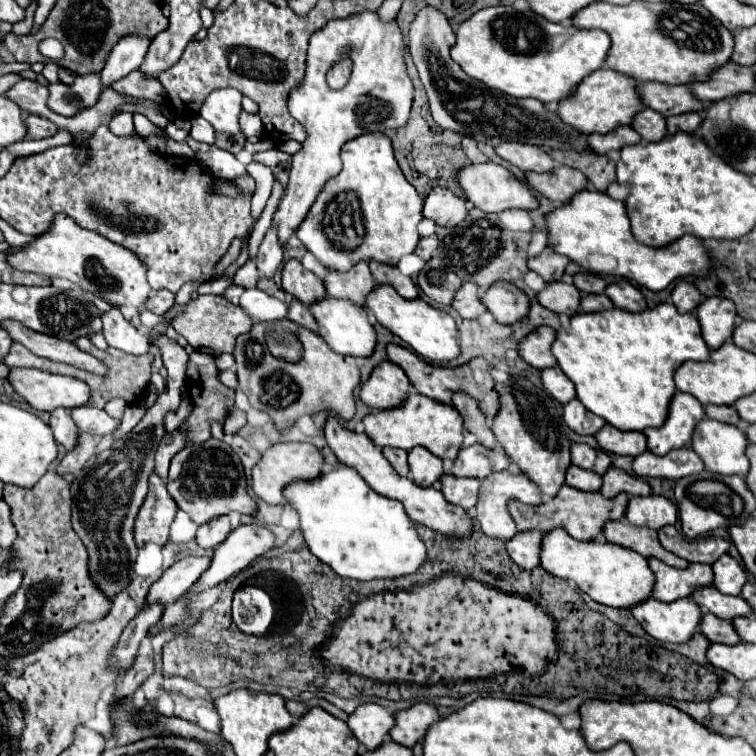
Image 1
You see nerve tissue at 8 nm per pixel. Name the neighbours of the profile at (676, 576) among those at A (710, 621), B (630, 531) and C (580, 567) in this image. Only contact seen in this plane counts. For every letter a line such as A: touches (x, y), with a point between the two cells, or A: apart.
A: apart
B: touches (668, 563)
C: touches (653, 575)

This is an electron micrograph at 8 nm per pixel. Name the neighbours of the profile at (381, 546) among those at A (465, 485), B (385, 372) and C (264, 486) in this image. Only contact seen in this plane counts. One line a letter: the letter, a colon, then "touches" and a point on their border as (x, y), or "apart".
A: apart
B: apart
C: touches (295, 480)

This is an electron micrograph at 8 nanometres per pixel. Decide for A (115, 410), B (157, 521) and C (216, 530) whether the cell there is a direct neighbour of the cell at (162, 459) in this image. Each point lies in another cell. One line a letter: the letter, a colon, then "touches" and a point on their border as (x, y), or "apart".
A: apart
B: touches (159, 476)
C: apart

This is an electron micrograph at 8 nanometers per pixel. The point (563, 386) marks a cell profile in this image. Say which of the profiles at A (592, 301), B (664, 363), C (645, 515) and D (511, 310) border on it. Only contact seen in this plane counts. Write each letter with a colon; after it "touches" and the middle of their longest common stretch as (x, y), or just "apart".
A: apart
B: touches (568, 379)
C: apart
D: apart

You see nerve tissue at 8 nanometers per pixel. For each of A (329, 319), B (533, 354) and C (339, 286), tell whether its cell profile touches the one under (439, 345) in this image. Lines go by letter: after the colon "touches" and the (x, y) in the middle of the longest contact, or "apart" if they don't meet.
A: touches (367, 310)
B: apart
C: touches (367, 294)

